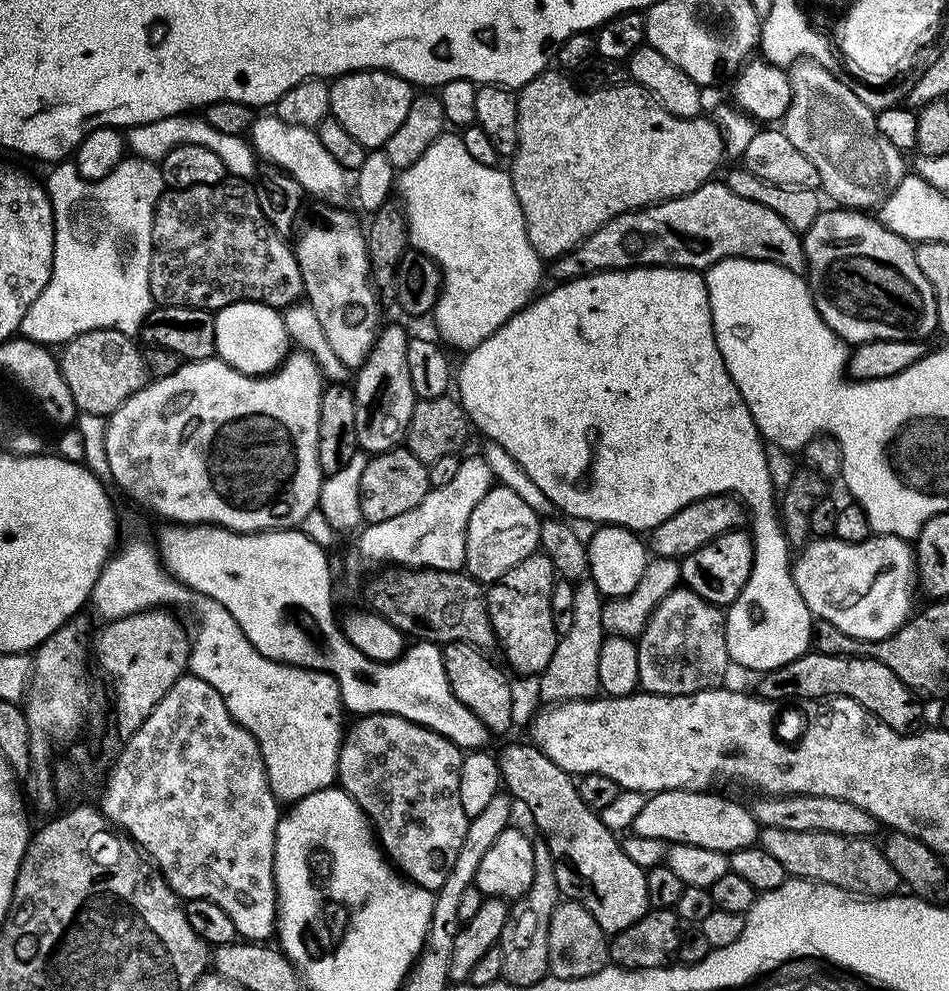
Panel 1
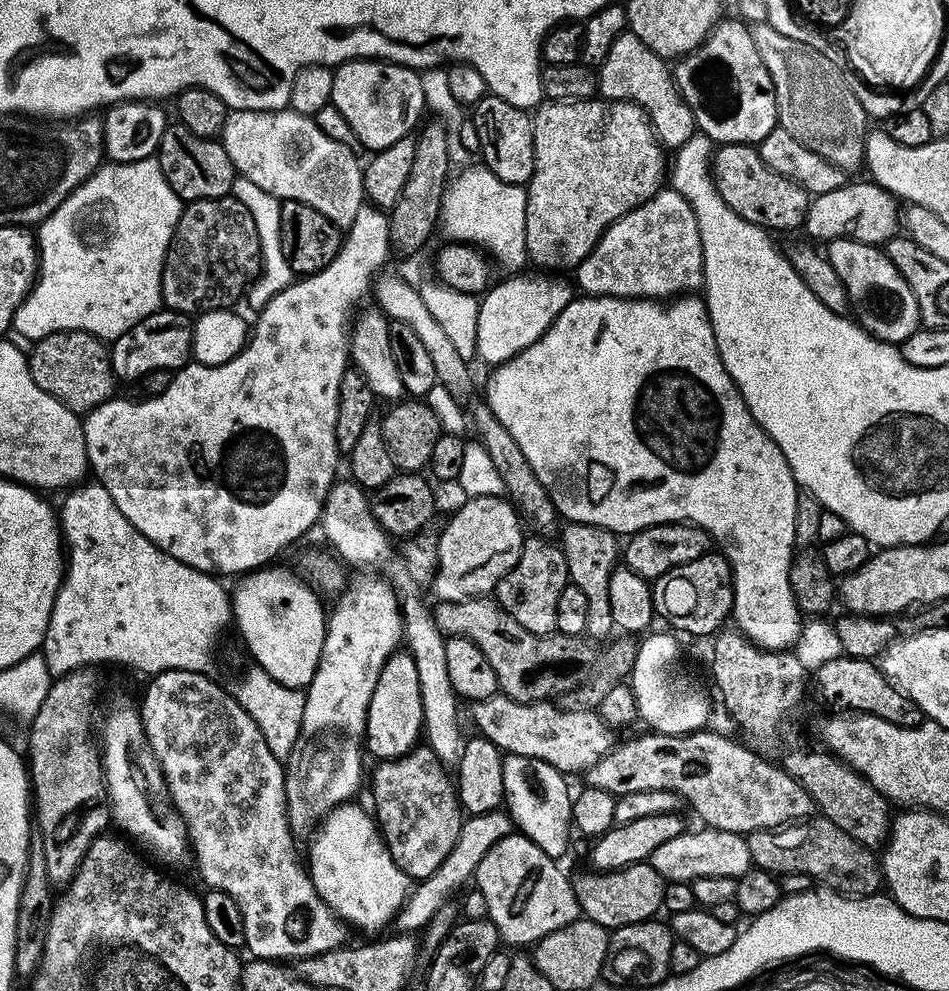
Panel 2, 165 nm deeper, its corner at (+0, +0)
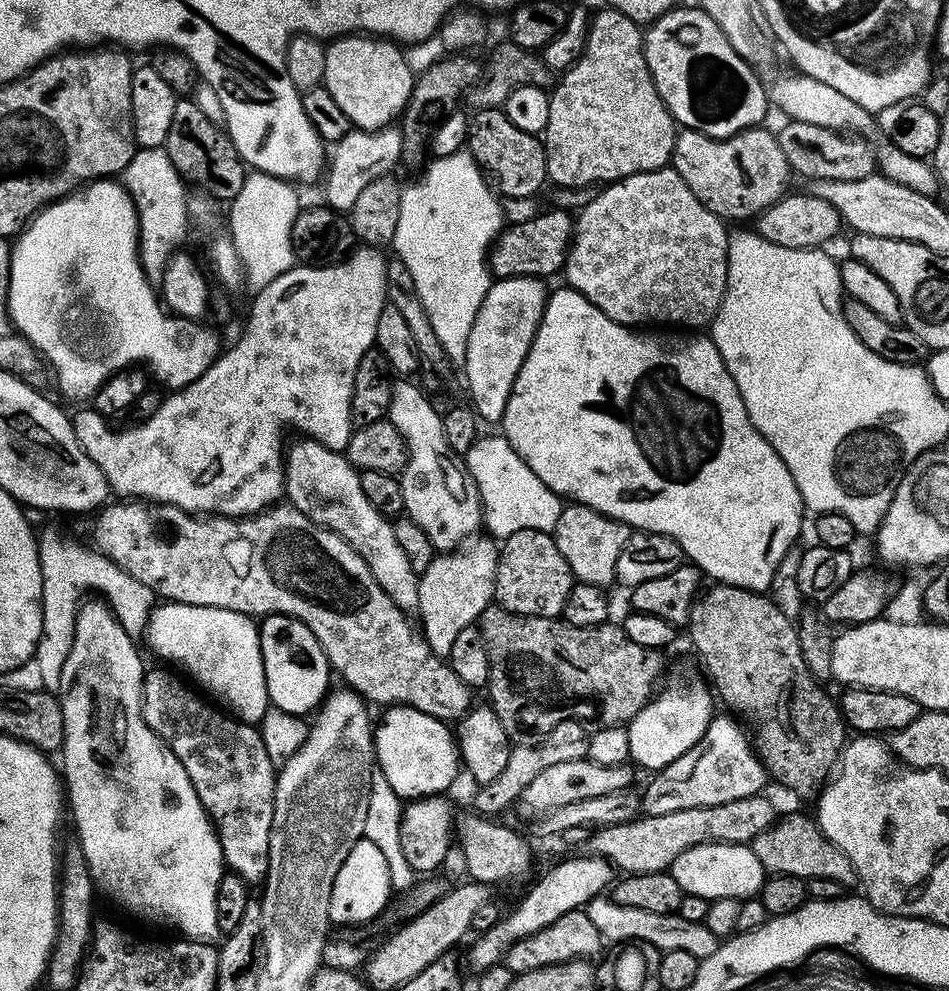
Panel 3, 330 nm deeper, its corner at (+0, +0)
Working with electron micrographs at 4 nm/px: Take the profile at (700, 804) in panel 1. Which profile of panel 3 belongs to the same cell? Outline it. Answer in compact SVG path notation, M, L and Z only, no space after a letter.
M583 855L572 856L569 860L562 860L554 865L517 902L516 909L509 916L508 913L501 915L492 929L479 933L475 937L476 941L468 952L468 964L473 968L473 973L479 974L490 966L501 963L509 946L517 944L522 938L538 934L538 930L550 927L554 922L558 922L558 918L562 918L562 914L583 909L595 896L601 895L613 883L614 869L603 856Z

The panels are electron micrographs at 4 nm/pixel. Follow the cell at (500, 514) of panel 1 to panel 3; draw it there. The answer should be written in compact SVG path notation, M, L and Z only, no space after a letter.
M473 539L467 546L451 554L437 554L430 566L426 566L426 570L419 573L416 607L418 617L420 616L418 628L430 650L438 657L448 657L458 633L473 627L479 621L482 610L486 610L493 603L498 548L491 539L480 539Z

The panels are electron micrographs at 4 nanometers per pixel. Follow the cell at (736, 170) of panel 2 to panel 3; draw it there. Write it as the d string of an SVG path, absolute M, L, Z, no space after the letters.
M768 126L747 128L745 132L727 136L725 140L708 136L695 128L684 128L676 133L670 167L678 174L678 178L682 178L682 182L686 182L686 186L690 186L690 194L694 194L694 198L698 198L698 202L702 202L706 210L710 210L725 222L748 219L751 221L761 216L766 209L789 195L788 183L794 180L790 162L786 162L786 154L782 154L779 135L775 131L771 132Z

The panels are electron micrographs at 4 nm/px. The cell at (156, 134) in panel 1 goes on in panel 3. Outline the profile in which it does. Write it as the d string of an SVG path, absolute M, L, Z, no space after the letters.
M253 169L245 175L242 190L229 203L228 235L243 266L245 285L252 292L265 289L275 278L281 277L295 267L296 255L293 250L292 232L293 224L302 210L302 203L300 204L300 198L293 188L295 187L289 181Z

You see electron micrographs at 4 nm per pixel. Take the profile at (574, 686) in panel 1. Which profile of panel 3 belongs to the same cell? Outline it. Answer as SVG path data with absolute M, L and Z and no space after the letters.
M568 502L563 505L556 528L551 533L556 539L562 558L566 558L566 566L570 566L573 577L579 583L602 589L607 589L608 584L610 586L616 584L618 554L622 554L622 546L626 546L626 542L633 534L633 529L628 525L585 504Z

